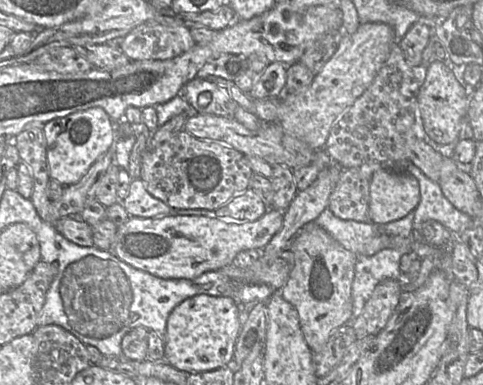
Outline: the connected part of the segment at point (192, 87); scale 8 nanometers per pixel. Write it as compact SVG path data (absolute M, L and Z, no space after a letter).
M198 77L188 81L180 95L199 114L233 117L236 107L240 106L224 88Z

